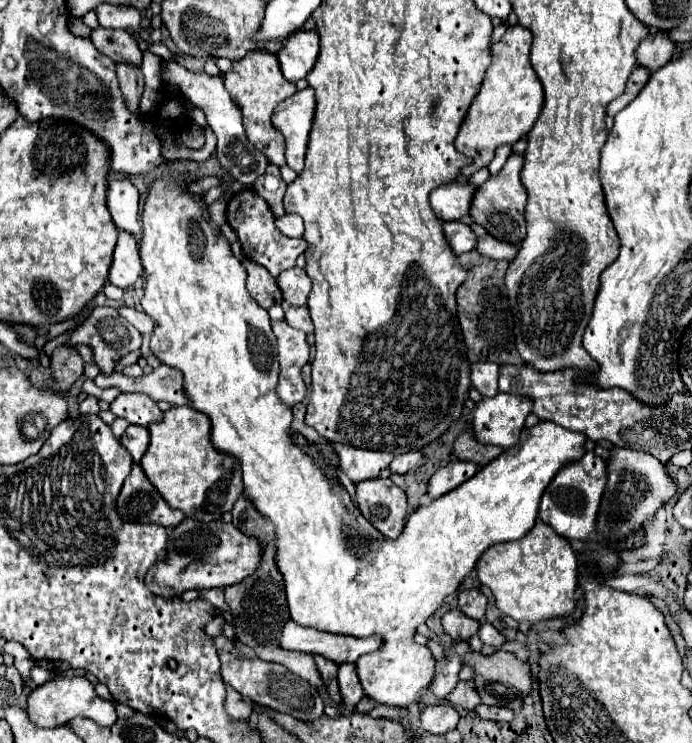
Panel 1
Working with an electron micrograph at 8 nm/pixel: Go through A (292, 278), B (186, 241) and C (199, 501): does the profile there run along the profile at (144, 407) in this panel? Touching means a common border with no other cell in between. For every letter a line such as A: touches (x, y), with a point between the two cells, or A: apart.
A: apart
B: apart
C: touches (156, 422)

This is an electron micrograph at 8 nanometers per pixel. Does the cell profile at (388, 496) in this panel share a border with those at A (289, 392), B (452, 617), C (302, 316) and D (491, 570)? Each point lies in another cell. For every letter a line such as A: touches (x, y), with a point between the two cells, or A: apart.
A: apart
B: apart
C: apart
D: apart

